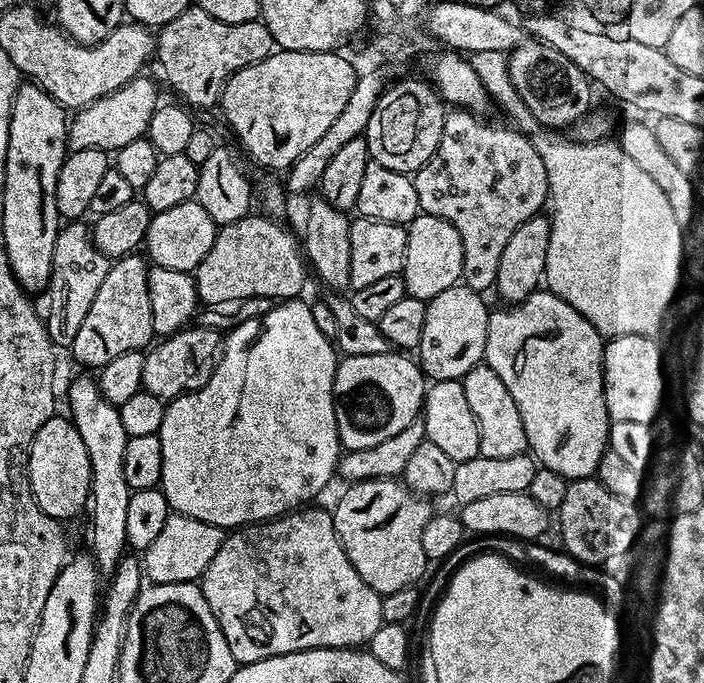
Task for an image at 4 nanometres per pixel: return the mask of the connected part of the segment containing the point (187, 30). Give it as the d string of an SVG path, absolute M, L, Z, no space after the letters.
M198 6L186 9L159 29L154 48L164 67L164 76L169 86L181 96L179 99L187 105L213 109L217 107L224 83L239 68L262 60L274 51L272 35L263 20L233 24L218 22L218 18L206 14L206 10Z

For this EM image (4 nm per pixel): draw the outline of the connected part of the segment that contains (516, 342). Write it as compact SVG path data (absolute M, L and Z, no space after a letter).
M547 290L532 292L519 304L500 307L504 308L498 309L497 312L495 309L488 313L488 333L486 334L486 350L484 351L483 363L490 365L494 370L494 374L498 374L498 378L502 378L506 390L510 390L510 398L514 398L514 406L518 406L518 414L522 414L522 426L526 430L531 455L543 467L554 470L554 474L562 474L570 482L595 477L596 467L600 464L602 454L608 448L608 425L610 423L606 402L604 401L605 337L601 336L600 331L585 316L578 314L578 310L574 310L574 306L570 306L570 302L558 298L553 292Z

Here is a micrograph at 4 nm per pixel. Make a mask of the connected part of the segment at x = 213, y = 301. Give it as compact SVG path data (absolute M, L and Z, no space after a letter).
M264 214L259 215L243 216L238 222L230 222L217 231L214 246L210 246L206 258L202 258L194 273L196 295L205 305L226 306L235 300L245 300L255 296L268 302L283 302L301 295L300 291L304 288L304 268L306 270L301 241L297 237L296 240L292 237L290 229L275 224L277 222L275 219Z

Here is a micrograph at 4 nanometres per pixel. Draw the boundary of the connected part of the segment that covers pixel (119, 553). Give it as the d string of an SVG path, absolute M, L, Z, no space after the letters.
M84 376L76 379L68 390L69 417L82 436L91 462L90 554L101 577L110 578L118 562L126 554L126 509L132 489L123 473L123 455L129 436L122 425L119 407L109 403L98 387L97 381Z

